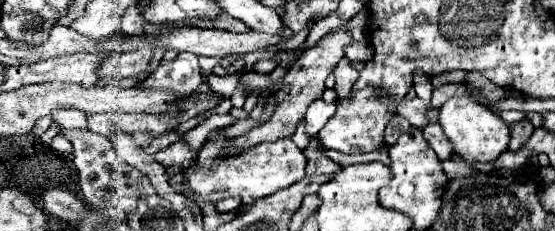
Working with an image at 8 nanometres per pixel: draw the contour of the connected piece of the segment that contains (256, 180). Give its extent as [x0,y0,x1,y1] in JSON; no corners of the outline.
[188,136,306,204]

